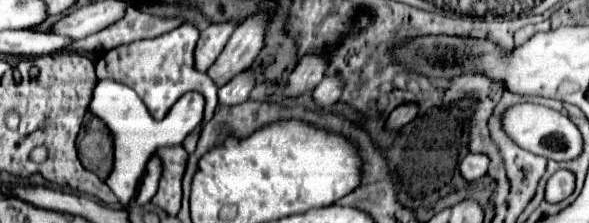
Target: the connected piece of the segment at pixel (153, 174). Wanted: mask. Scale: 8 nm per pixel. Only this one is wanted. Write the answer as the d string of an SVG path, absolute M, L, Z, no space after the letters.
M156 156L151 158L146 166L146 173L141 181L137 195L132 201L136 201L138 206L143 206L150 202L158 189L159 180L162 173L162 166L160 159Z

